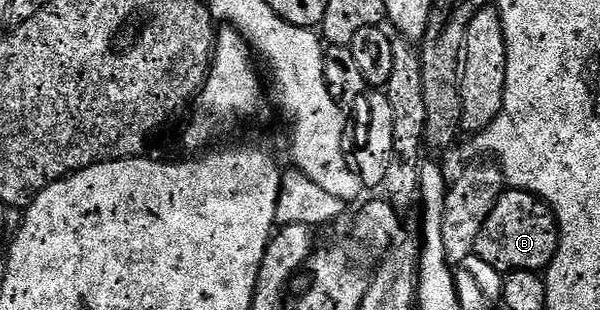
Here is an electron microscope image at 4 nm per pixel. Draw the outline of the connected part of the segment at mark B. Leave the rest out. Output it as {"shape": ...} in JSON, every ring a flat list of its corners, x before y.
{"shape":[[517,190,503,191,496,206,492,206,492,214,488,214,484,226,480,226,474,243,474,255,484,258,488,266,503,274,541,273,550,265,557,249,558,220,550,205,541,196]]}

